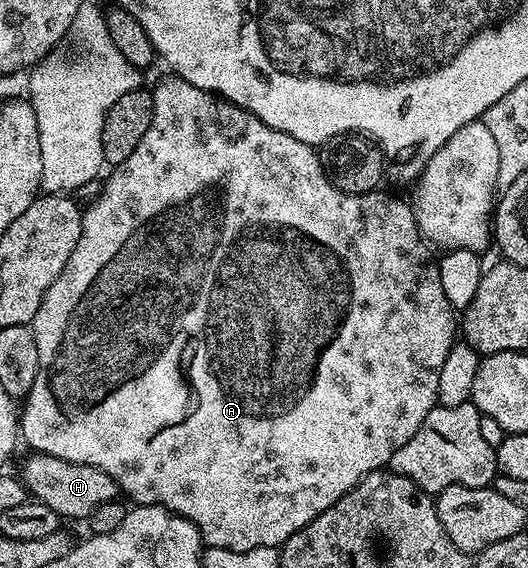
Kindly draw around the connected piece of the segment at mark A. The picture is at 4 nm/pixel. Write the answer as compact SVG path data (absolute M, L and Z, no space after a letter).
M168 73L157 87L151 88L154 101L154 117L150 129L146 129L146 137L138 141L138 149L126 157L126 161L115 164L111 168L112 176L104 183L100 196L89 207L83 208L82 233L78 237L78 245L74 245L74 253L70 253L70 261L58 273L54 285L46 289L42 297L42 305L38 305L38 313L34 313L31 329L34 341L38 345L38 377L34 377L34 385L30 385L30 393L25 395L22 406L18 411L20 435L32 446L33 452L50 457L62 457L62 461L74 461L78 465L94 465L94 469L102 469L110 477L114 477L119 490L124 491L133 500L133 504L141 507L164 507L175 515L186 517L200 530L201 540L208 547L230 549L231 551L249 551L259 547L279 548L298 529L310 525L318 513L330 509L334 501L338 501L362 477L372 471L388 467L390 457L418 433L418 425L426 421L426 413L438 406L436 394L438 393L438 373L442 373L442 365L446 361L446 353L450 353L452 344L458 339L458 315L446 297L446 289L442 289L440 268L437 260L432 259L429 244L420 234L416 224L416 212L407 202L387 195L384 189L367 191L361 195L351 195L338 189L328 179L324 171L324 164L320 162L317 148L310 143L298 141L298 137L290 137L290 133L282 133L278 129L270 129L266 121L254 117L246 109L234 105L229 99L222 99L206 89L198 89L198 85L190 85L182 77Z

